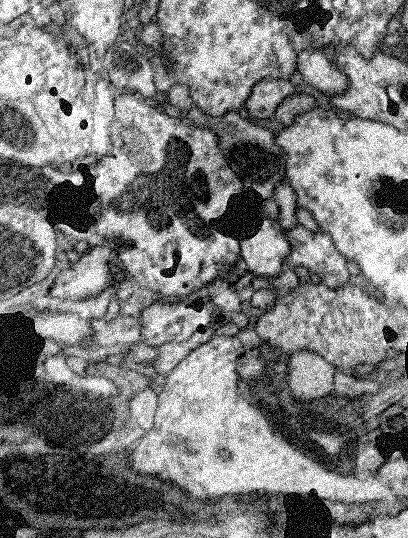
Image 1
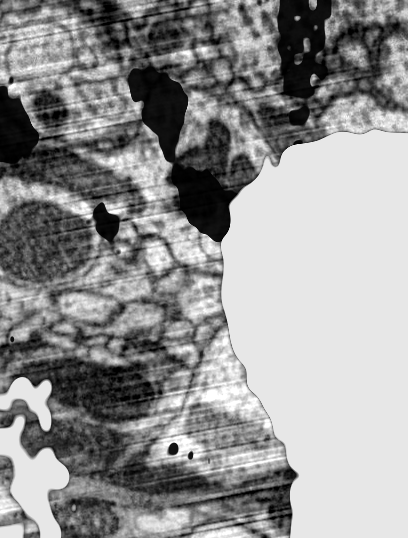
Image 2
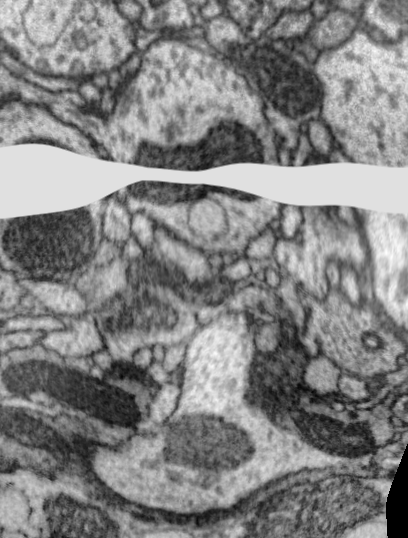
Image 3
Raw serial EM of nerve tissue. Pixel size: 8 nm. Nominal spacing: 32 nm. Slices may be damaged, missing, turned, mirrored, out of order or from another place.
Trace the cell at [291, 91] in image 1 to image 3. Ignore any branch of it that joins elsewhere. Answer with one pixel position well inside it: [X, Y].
[290, 26]

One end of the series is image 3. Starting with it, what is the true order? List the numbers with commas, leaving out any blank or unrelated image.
3, 2, 1

